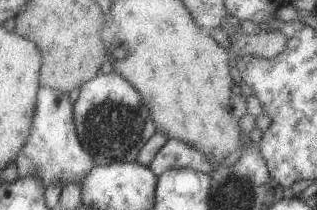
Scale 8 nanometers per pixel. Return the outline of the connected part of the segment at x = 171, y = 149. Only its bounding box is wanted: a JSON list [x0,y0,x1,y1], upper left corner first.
[149,139,211,177]

